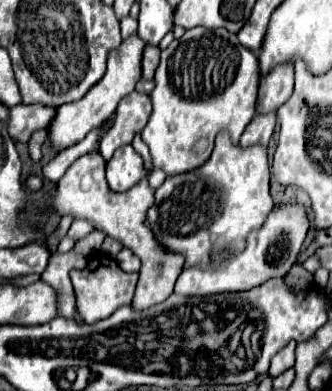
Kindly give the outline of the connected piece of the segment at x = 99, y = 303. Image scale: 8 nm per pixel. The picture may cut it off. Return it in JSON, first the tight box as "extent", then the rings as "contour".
{"extent":[70,253,138,323],"contour":[[[104,253],[90,255],[88,263],[98,263],[98,267],[94,271],[90,271],[90,265],[82,271],[72,269],[70,279],[72,279],[74,291],[76,291],[78,315],[82,317],[84,323],[96,323],[96,321],[102,321],[102,319],[110,317],[116,309],[120,309],[124,305],[130,305],[132,295],[134,295],[134,287],[136,287],[136,281],[138,281],[138,273],[122,271],[118,267],[118,263]]]}

